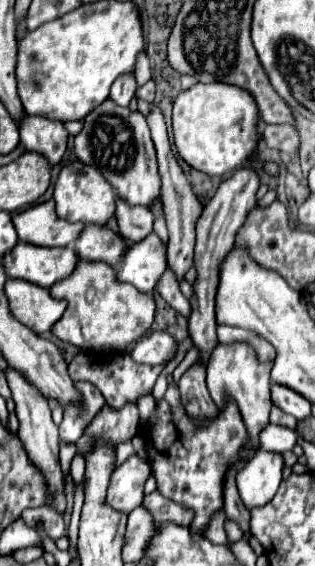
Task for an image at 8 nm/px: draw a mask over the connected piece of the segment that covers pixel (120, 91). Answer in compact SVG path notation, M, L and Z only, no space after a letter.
M128 74L112 84L108 98L112 98L114 104L118 104L118 106L128 106L130 100L134 98L134 92L136 92L136 80L132 74Z

